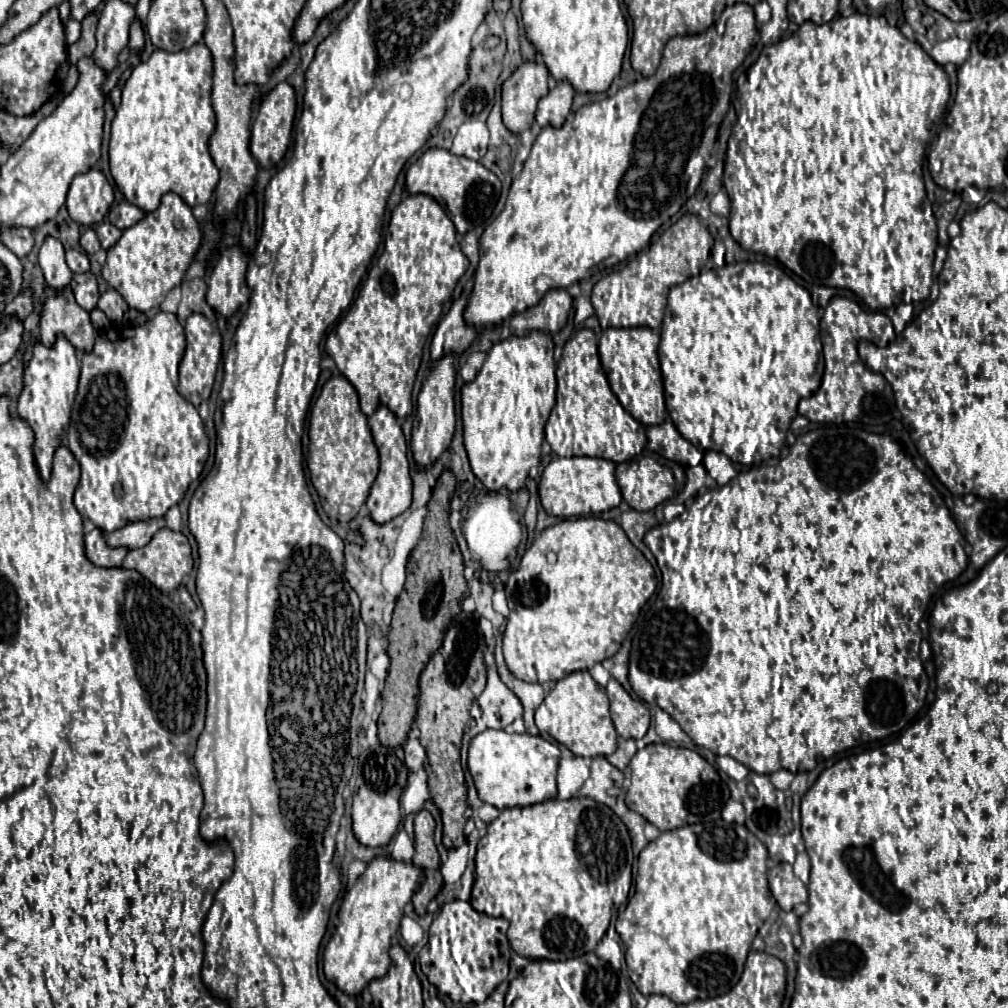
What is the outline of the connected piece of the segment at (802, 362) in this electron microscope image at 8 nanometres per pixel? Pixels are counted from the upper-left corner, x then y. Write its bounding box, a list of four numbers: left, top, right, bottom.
[658,261,824,465]

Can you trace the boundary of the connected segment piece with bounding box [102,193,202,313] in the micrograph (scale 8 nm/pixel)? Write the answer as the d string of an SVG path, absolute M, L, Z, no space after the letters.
M166 193L162 195L160 207L156 211L146 213L142 221L124 229L120 241L108 249L102 277L126 299L132 309L148 313L158 309L166 293L182 283L200 245L202 231L192 215L192 209L180 195Z

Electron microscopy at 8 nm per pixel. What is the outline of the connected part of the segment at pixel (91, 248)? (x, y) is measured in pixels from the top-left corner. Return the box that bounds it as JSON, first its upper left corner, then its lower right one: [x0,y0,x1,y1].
[80,229,101,255]

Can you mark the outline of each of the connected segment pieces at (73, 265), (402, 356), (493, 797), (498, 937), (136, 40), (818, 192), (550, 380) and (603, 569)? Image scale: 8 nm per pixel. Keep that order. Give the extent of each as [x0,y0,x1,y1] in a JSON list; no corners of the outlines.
[[66,249,90,273],[326,195,468,417],[468,731,560,809],[418,901,512,1003],[128,21,144,51],[724,13,950,311],[462,331,556,493],[504,516,656,683]]

